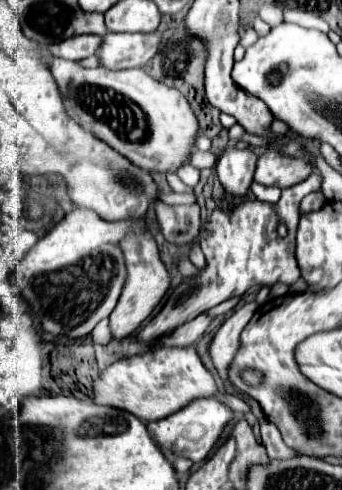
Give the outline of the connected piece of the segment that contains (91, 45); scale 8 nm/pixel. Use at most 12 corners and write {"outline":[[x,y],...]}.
{"outline":[[78,35],[56,45],[48,55],[80,61],[98,51],[98,35]]}

